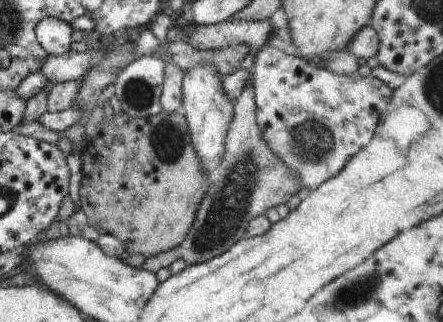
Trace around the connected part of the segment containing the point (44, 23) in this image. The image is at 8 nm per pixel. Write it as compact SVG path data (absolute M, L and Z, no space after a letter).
M48 17L42 18L34 29L38 42L49 55L58 56L70 51L74 30L70 23Z

